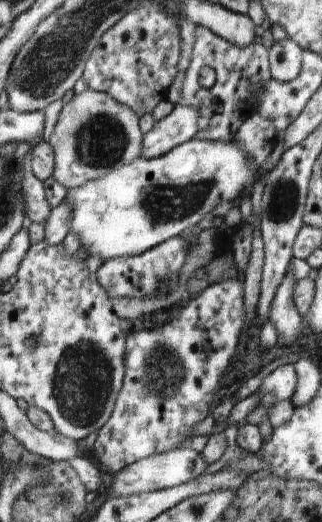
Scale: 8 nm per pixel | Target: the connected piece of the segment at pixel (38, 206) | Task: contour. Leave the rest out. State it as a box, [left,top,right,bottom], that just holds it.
[21,153,52,224]

